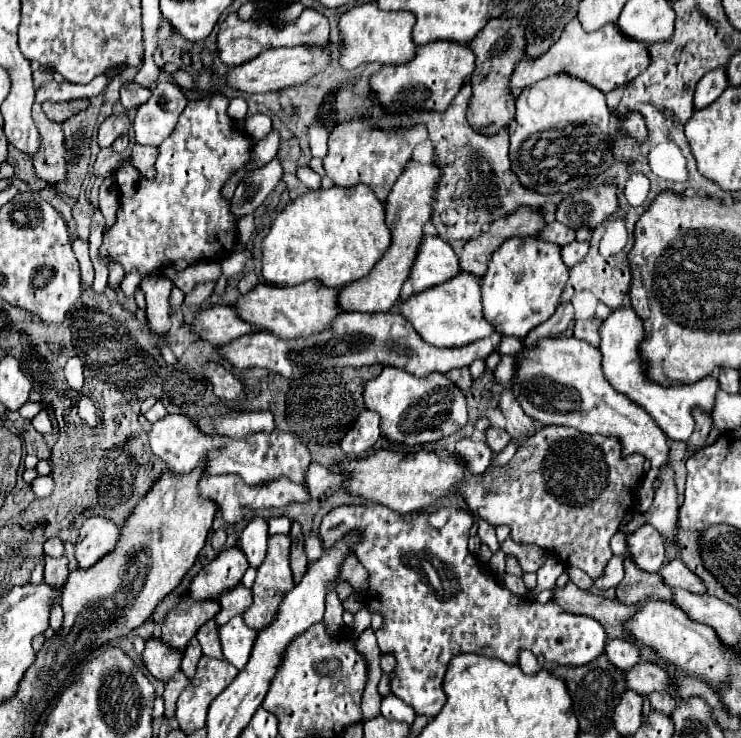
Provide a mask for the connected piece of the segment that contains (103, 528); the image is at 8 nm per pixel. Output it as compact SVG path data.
M91 516L83 522L79 538L75 542L75 558L79 568L87 570L99 562L119 540L119 526L101 516Z

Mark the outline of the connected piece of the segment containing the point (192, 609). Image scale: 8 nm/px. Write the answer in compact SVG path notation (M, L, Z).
M185 596L177 608L173 608L165 622L161 640L177 650L183 650L185 644L197 634L197 630L209 622L219 612L217 600L193 600Z

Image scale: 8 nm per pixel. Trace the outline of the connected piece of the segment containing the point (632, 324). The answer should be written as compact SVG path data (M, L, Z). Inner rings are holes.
M631 306L617 308L617 310L611 312L611 316L607 316L603 320L601 330L599 330L599 334L601 334L599 350L601 350L601 356L603 356L603 374L617 392L623 392L631 400L635 400L635 404L645 408L647 414L659 424L659 428L663 428L663 432L669 438L687 442L689 436L695 430L691 408L699 406L705 412L713 412L715 394L717 394L719 386L715 384L713 376L707 376L707 378L703 378L695 384L669 386L669 388L663 388L655 382L649 382L647 380L647 368L643 366L643 358L639 356L641 330L643 330L643 322L639 320L639 316L635 314L635 310Z

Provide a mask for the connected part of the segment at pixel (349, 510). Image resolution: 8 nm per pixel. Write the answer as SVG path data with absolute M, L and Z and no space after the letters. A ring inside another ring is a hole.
M363 504L363 506L333 508L323 518L319 528L323 550L329 550L333 544L343 540L347 532L359 534L353 552L369 572L369 588L363 594L363 602L365 606L369 606L371 614L383 616L383 624L375 632L379 650L381 654L393 654L395 658L391 692L409 706L413 706L417 714L425 714L427 718L433 718L445 704L443 676L451 658L457 654L471 652L471 654L499 658L507 664L519 664L519 652L531 650L537 656L543 654L545 660L553 664L581 666L589 664L599 654L603 654L603 648L607 644L603 626L599 626L595 620L587 616L569 614L563 608L559 608L555 602L539 604L537 600L519 598L513 592L509 592L501 584L497 574L485 564L481 564L475 554L469 552L467 540L473 522L475 518L471 512L451 510L447 524L443 528L433 528L427 522L425 512L397 514L381 504ZM357 520L363 520L359 528ZM447 536L455 536L455 544L449 542Z

